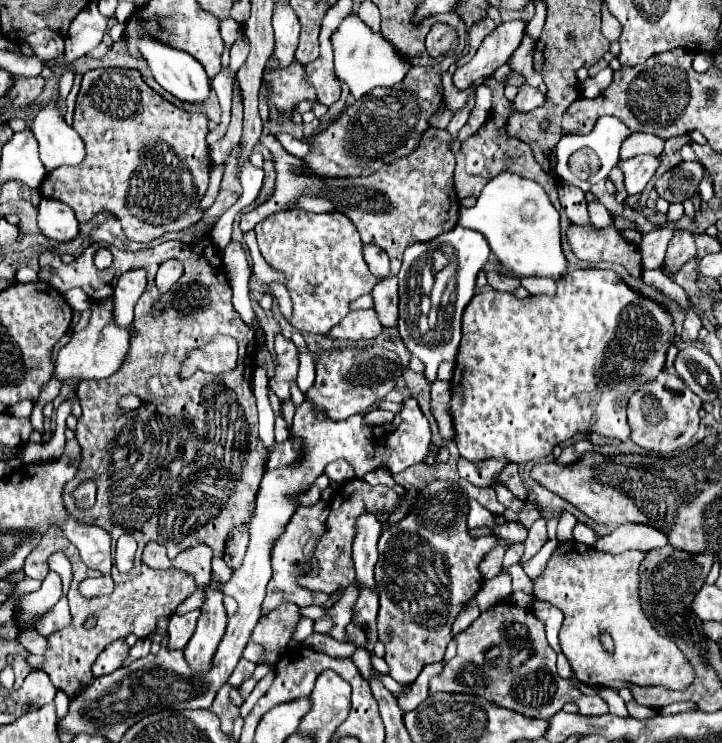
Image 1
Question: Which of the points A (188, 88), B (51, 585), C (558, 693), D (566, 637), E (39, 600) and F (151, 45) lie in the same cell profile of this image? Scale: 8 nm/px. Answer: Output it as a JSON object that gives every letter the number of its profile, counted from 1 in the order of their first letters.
{"A":1,"B":2,"C":3,"D":4,"E":2,"F":1}

